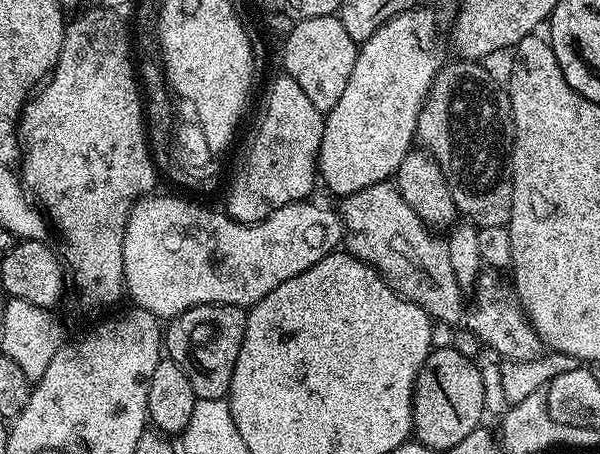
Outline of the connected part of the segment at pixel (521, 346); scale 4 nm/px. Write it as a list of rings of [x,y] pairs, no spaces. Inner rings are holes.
[[[493,271],[482,272],[477,279],[475,292],[477,298],[473,301],[473,310],[469,313],[467,328],[475,331],[475,335],[486,346],[489,345],[498,353],[501,359],[508,361],[531,361],[541,357],[543,346],[541,337],[535,327],[529,322],[529,316],[521,306],[517,291],[504,276]]]

